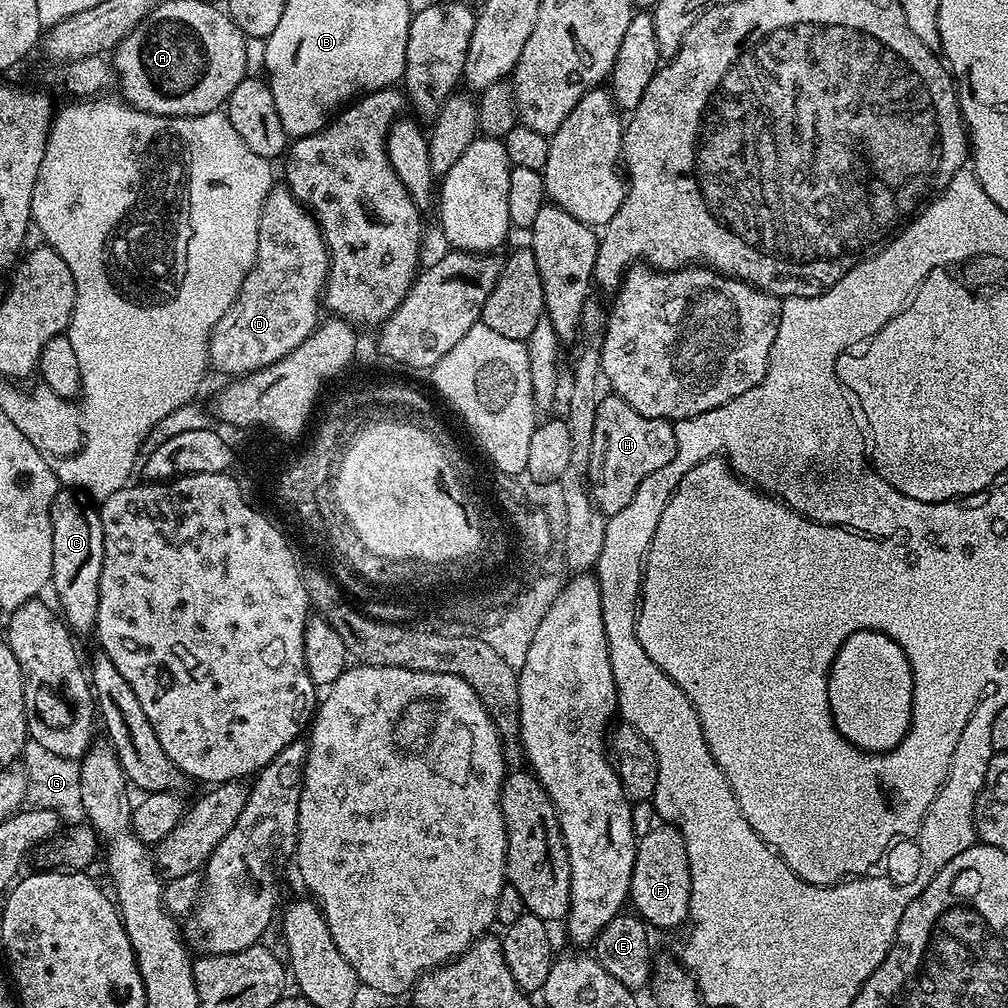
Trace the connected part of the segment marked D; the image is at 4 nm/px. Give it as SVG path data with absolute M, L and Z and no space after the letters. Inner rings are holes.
M287 186L273 187L269 192L266 202L262 206L262 218L258 226L258 250L256 251L256 261L251 270L246 274L246 278L242 282L240 292L236 295L236 301L230 306L230 310L218 322L218 326L212 331L208 337L208 359L211 367L216 368L220 372L225 372L225 377L239 378L247 376L248 373L270 366L274 362L278 362L278 358L282 358L286 354L290 354L290 350L294 350L298 345L316 329L318 317L316 315L322 312L321 296L324 291L325 284L328 283L328 248L324 244L324 239L320 233L320 225L316 223L315 216L304 207L300 201L294 198L294 194Z

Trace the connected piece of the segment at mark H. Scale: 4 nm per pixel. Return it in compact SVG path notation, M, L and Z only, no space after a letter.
M608 394L601 399L594 418L590 491L595 507L605 517L618 514L634 498L634 490L654 470L662 470L674 458L673 421L646 418L626 403L621 396Z

